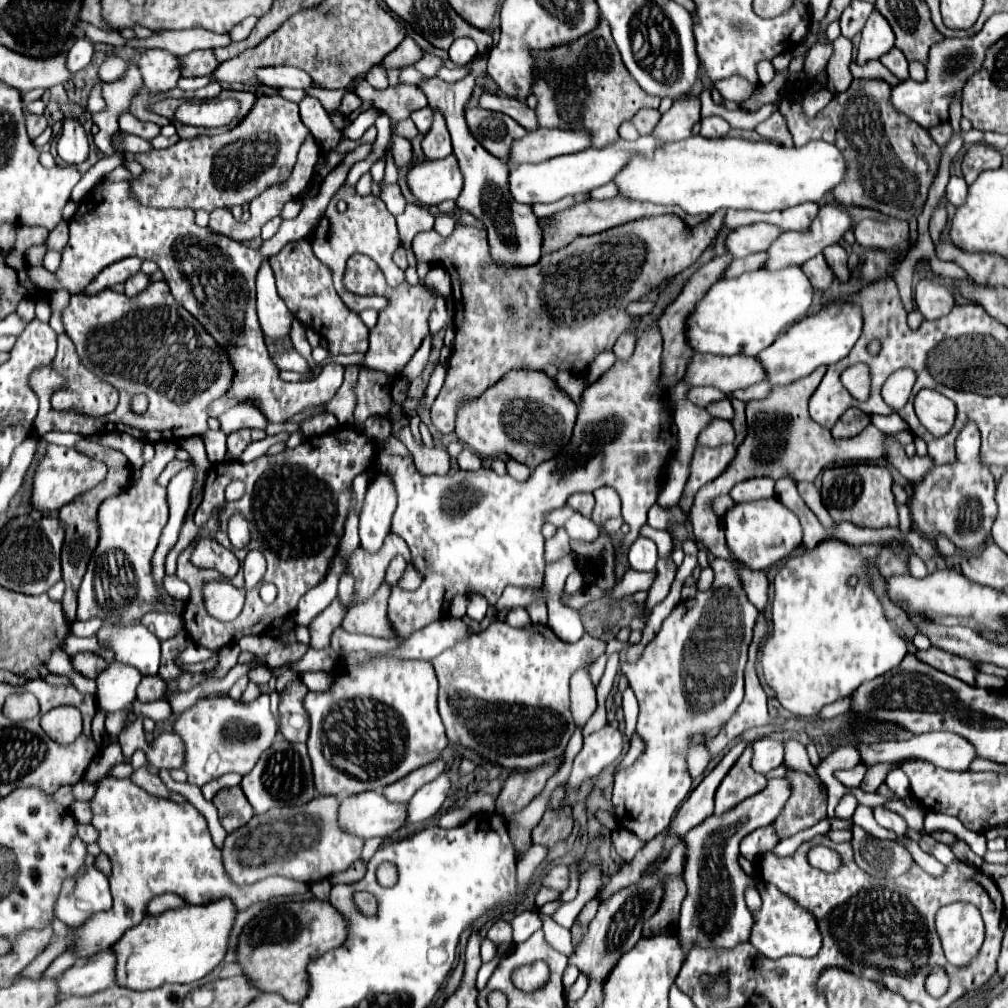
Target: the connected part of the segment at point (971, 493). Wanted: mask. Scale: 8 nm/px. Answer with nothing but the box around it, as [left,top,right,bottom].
[909,421,997,551]

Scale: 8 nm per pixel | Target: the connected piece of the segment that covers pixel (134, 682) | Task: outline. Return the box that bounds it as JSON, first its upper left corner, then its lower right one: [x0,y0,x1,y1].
[97,661,143,715]

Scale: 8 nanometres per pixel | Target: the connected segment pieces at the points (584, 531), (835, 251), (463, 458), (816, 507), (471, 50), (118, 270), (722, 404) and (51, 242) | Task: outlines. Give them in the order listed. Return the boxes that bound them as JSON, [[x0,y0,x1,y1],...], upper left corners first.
[[563,513,599,543],[823,245,849,281],[457,447,483,471],[797,483,833,525],[449,39,477,65],[85,257,143,295],[705,399,734,421],[47,221,69,251]]

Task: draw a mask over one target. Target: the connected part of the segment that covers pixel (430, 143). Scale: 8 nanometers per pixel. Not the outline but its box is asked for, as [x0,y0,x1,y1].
[423,111,451,161]

